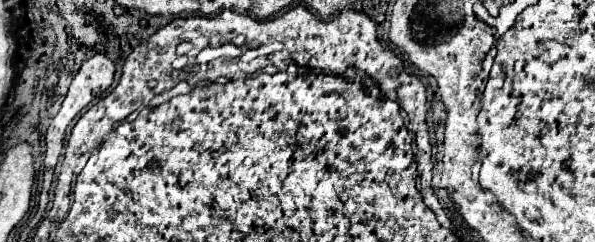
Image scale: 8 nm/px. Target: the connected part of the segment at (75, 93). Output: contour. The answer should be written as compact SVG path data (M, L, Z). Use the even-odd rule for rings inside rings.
M94 55L92 59L84 61L82 67L80 67L80 71L76 73L76 77L74 77L74 81L72 81L72 85L70 85L70 89L68 89L68 95L64 97L62 109L60 109L58 115L52 119L52 123L50 123L50 127L48 127L48 133L46 133L46 155L44 155L44 169L46 169L46 173L44 173L42 193L40 193L42 199L40 199L40 205L38 205L40 209L38 209L38 215L34 217L36 221L42 219L42 213L44 213L46 205L48 205L48 189L50 189L50 185L52 185L52 177L48 177L48 175L52 175L52 171L54 171L54 167L56 167L56 163L58 163L58 155L60 155L60 149L62 149L62 139L64 139L66 127L70 125L70 121L72 121L94 97L102 95L102 93L112 85L112 81L114 81L114 63L112 63L106 55Z

